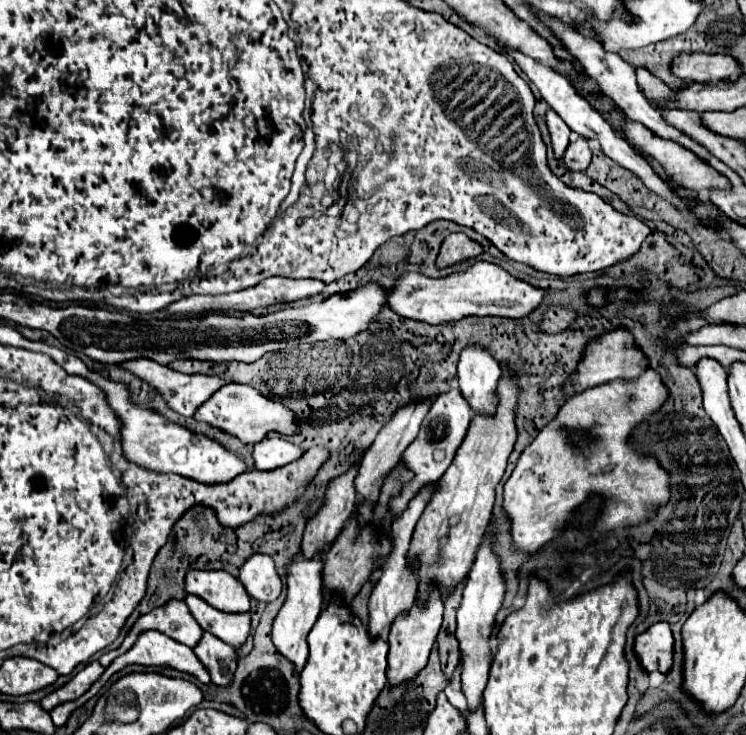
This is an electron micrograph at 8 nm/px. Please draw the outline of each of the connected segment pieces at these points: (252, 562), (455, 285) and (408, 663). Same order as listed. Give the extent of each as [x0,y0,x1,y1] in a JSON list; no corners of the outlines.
[[239,555,283,603],[389,263,547,325],[387,589,443,685]]

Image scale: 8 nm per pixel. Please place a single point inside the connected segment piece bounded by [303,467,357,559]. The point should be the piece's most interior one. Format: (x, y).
(340, 499)

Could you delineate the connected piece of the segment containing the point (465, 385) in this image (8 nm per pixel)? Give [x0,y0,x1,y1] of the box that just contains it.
[457,345,501,415]

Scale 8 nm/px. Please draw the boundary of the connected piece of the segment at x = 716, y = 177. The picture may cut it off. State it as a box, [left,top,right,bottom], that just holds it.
[623,121,729,193]

